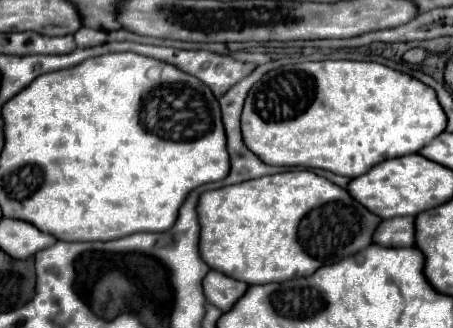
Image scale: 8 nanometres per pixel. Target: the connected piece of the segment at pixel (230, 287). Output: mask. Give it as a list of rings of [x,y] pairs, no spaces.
[[[210,270],[202,280],[202,290],[206,300],[218,306],[222,312],[228,312],[234,306],[234,302],[246,292],[246,288],[248,284],[228,278],[226,274],[220,274],[216,270]]]

